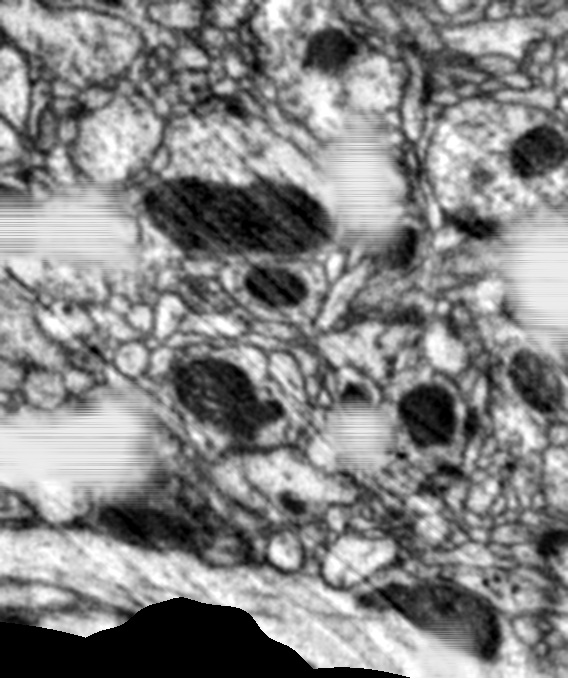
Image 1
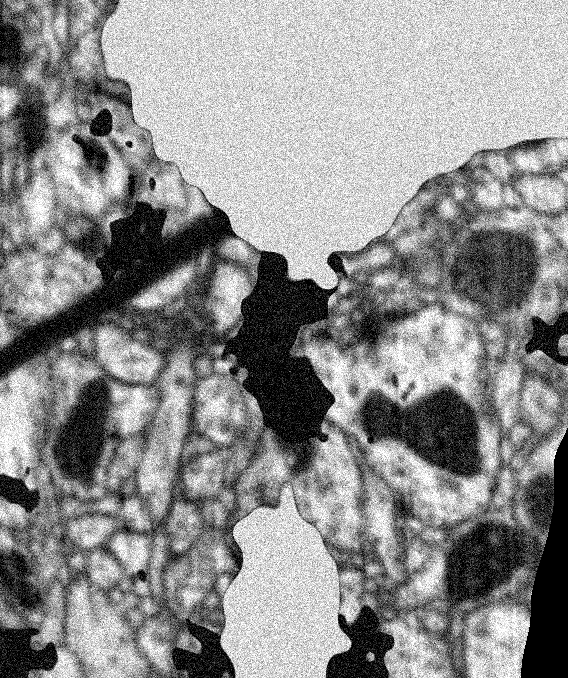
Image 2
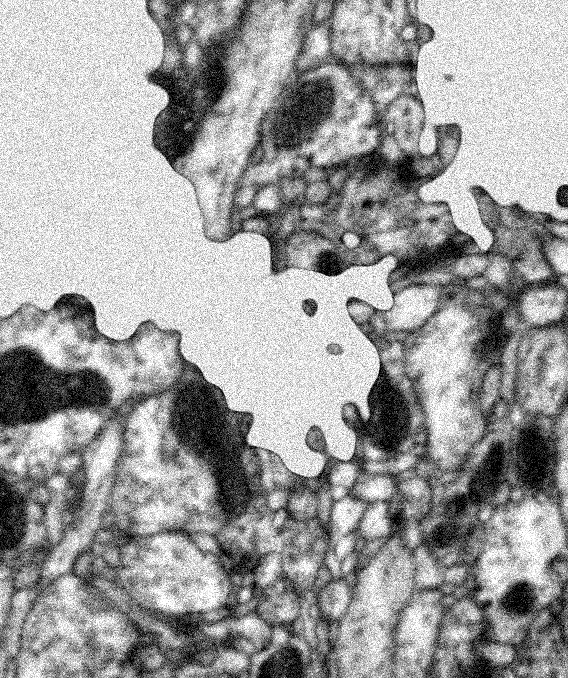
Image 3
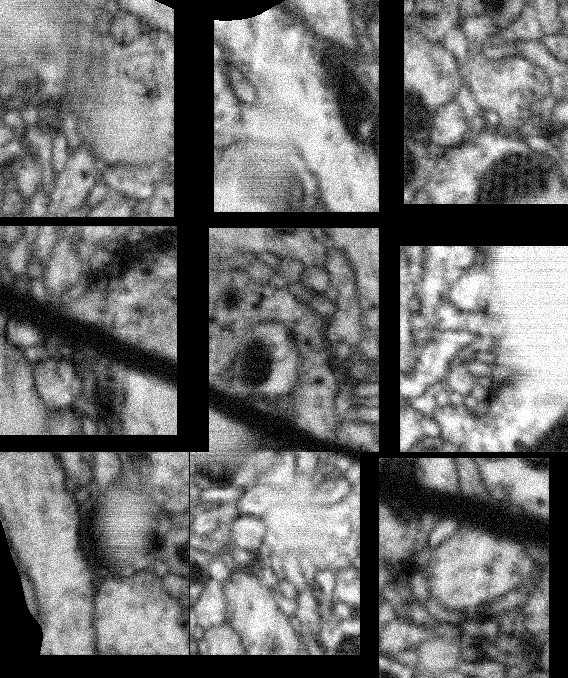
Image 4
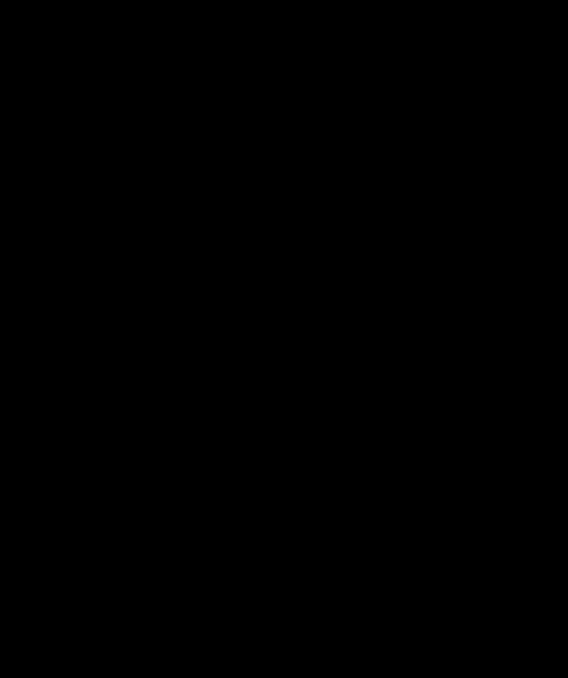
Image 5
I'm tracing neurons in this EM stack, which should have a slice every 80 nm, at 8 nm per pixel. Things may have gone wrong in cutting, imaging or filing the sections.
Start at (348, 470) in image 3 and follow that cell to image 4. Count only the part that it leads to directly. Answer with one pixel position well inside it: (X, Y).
(281, 475)

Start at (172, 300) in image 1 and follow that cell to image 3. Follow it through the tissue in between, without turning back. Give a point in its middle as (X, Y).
(375, 488)

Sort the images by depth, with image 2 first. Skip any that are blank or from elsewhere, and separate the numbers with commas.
2, 3, 4, 1

